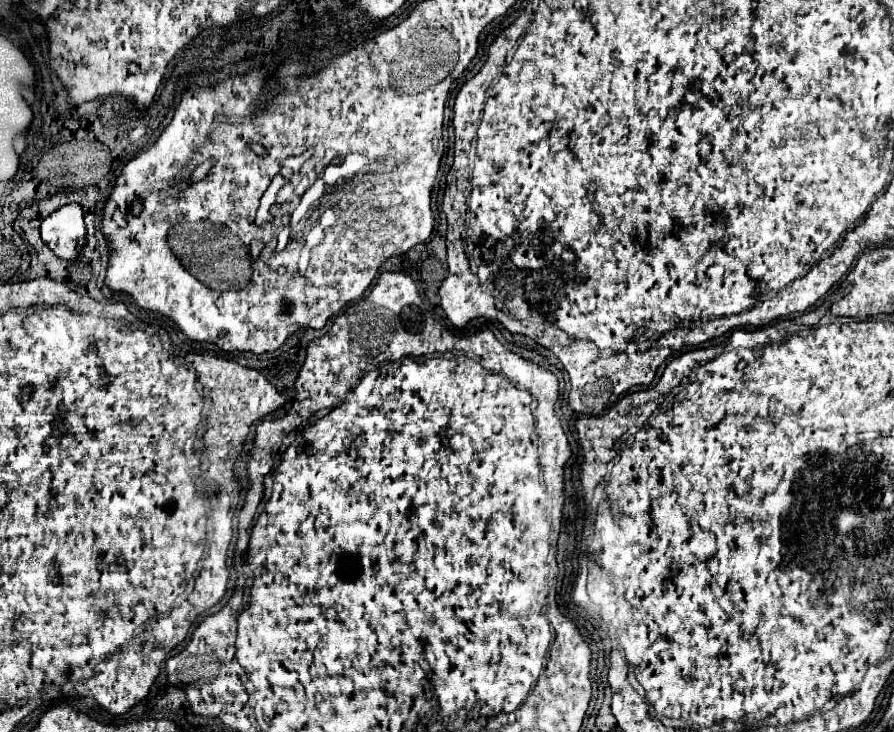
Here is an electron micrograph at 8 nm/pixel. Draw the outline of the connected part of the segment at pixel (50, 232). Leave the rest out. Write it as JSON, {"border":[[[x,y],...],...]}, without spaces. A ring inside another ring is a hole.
{"border":[[[67,204],[41,224],[41,240],[63,260],[75,260],[85,246],[85,220],[79,204]]]}

